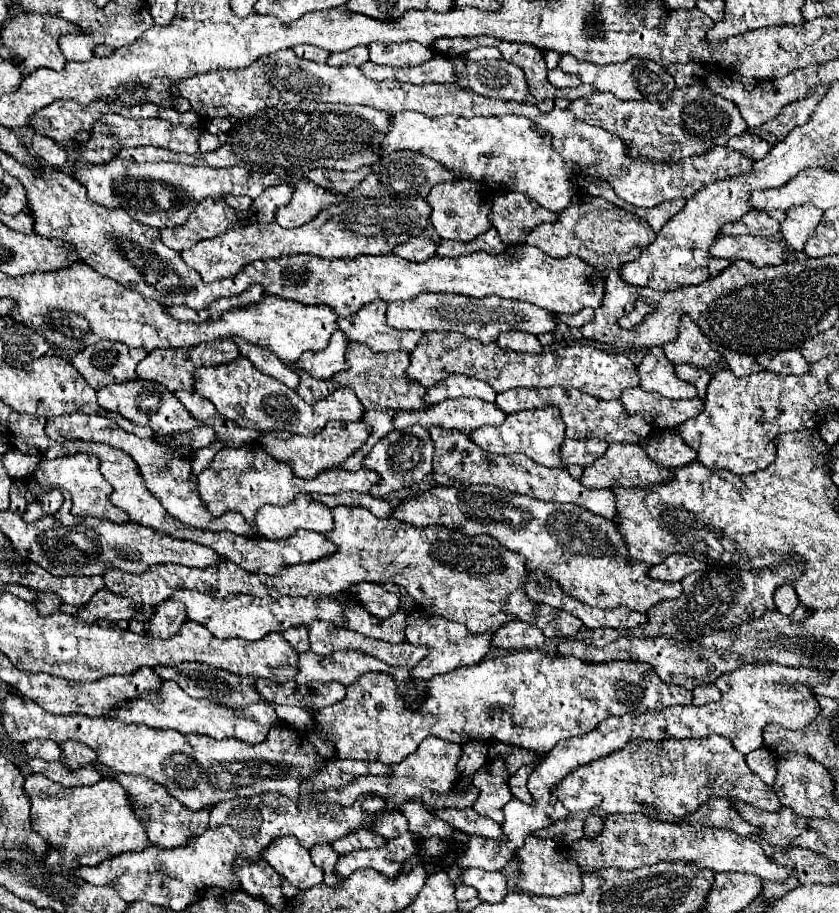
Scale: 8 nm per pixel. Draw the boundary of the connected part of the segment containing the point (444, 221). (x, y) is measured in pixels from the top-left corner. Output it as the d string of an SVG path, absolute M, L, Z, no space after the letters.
M471 180L441 182L439 186L433 186L433 190L427 196L427 202L433 208L433 212L431 212L433 228L437 230L437 234L441 238L469 242L469 240L477 238L479 234L483 234L485 230L491 228L491 222L489 222L487 214L489 214L493 196L479 182L471 182Z

